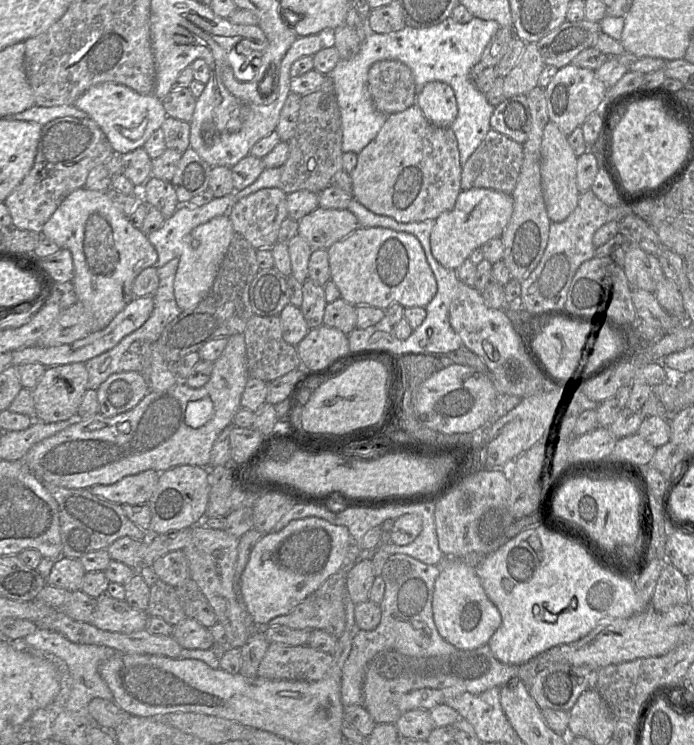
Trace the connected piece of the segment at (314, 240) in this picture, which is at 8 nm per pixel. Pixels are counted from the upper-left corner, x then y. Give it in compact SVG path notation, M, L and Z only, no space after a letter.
M318 207L298 222L298 235L307 241L312 249L328 249L359 227L356 216L348 209Z

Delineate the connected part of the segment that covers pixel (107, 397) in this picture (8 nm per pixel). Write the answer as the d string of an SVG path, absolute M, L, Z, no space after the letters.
M117 372L96 390L99 414L113 417L133 409L149 392L149 384L139 372Z

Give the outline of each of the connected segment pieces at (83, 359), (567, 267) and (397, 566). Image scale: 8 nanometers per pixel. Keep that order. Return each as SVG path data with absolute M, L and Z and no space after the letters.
M152 296L134 298L112 319L112 321L105 328L99 331L94 331L88 336L69 344L62 344L52 347L33 345L21 348L12 353L12 365L17 367L26 363L40 363L48 368L73 363L85 364L88 360L111 350L123 338L140 328L150 317L153 308L154 300Z
M590 189L581 193L574 211L562 222L551 222L545 251L529 276L520 282L521 295L525 310L535 316L550 311L564 309L567 293L579 266L594 257L593 235L602 225L609 221L619 221L632 214L633 208L619 203L609 206L602 202Z
M406 554L388 556L380 575L385 583L384 595L379 604L380 622L373 630L357 631L342 668L340 693L344 707L363 705L363 682L367 666L382 651L395 650L412 657L441 656L457 651L439 634L433 619L432 597L439 573L439 565L425 564Z

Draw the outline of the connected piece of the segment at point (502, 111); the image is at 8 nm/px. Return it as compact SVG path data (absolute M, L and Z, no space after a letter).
M526 95L506 98L494 107L491 129L523 144L531 128L531 115Z

